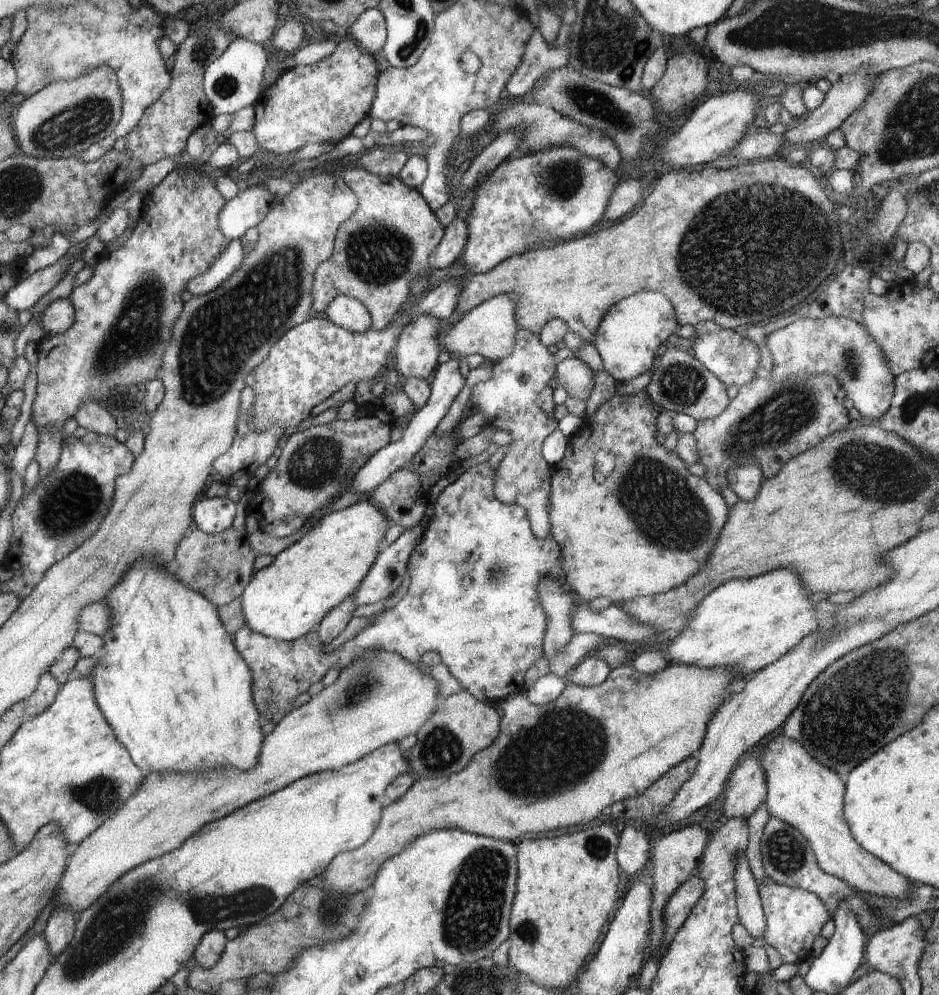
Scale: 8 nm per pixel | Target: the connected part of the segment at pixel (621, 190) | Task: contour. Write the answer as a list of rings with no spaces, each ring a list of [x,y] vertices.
[[[627,177],[622,178],[614,187],[611,194],[611,202],[608,201],[602,219],[618,221],[622,216],[626,216],[628,212],[634,210],[636,204],[641,201],[642,188],[640,178],[635,177],[632,180]]]

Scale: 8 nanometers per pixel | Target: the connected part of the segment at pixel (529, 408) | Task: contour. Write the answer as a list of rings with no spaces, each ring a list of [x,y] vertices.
[[[520,328],[517,332],[514,350],[506,358],[501,358],[493,363],[492,376],[483,383],[473,386],[470,401],[473,402],[474,414],[482,410],[485,425],[490,425],[498,430],[505,430],[512,434],[514,441],[509,444],[508,452],[501,460],[500,466],[496,469],[493,491],[496,498],[503,503],[516,503],[526,509],[528,520],[531,522],[531,530],[539,539],[546,538],[551,534],[551,524],[549,521],[549,496],[551,489],[552,467],[544,460],[542,445],[558,429],[558,421],[549,416],[538,406],[538,395],[547,387],[552,375],[555,373],[559,364],[556,362],[547,347],[545,347],[531,330]]]

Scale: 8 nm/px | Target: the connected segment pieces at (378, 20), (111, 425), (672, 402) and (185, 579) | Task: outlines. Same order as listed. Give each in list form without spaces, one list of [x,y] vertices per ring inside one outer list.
[[[380,9],[365,10],[353,25],[343,31],[362,50],[376,56],[387,41],[387,26]]]
[[[92,400],[80,405],[75,419],[86,430],[105,437],[114,437],[118,429],[117,422],[110,412],[103,407],[102,401]]]
[[[673,347],[662,350],[655,361],[652,378],[644,390],[651,401],[663,410],[681,412],[703,421],[717,417],[727,408],[731,400],[726,389],[722,378],[714,375],[690,351]]]
[[[193,527],[175,550],[174,574],[183,585],[200,593],[218,607],[241,596],[244,587],[253,577],[255,558],[248,544],[246,532],[241,534],[230,527],[223,533],[209,535]]]

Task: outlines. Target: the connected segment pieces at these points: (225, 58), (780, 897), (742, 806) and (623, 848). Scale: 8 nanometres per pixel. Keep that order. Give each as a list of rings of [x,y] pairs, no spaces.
[[[236,38],[228,48],[206,70],[203,76],[203,89],[211,106],[211,114],[230,114],[253,105],[262,92],[260,83],[265,78],[268,56],[267,46],[248,39]]]
[[[768,880],[759,890],[761,905],[767,922],[762,938],[778,950],[782,964],[799,964],[813,958],[812,944],[820,936],[822,927],[831,919],[823,902],[808,890],[800,887],[777,885]]]
[[[762,749],[753,752],[750,750],[751,756],[748,756],[740,764],[735,766],[728,778],[728,786],[726,786],[726,797],[723,806],[723,821],[728,819],[746,819],[748,820],[752,813],[765,802],[767,797],[767,786],[764,771],[761,769],[758,755]]]
[[[621,825],[616,858],[624,876],[638,874],[650,860],[650,844],[646,834],[638,827]]]

